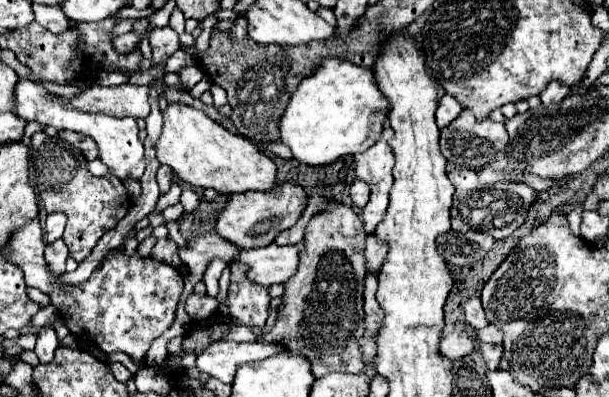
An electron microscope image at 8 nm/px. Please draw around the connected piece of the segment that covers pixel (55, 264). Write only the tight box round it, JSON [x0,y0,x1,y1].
[45,239,67,275]

